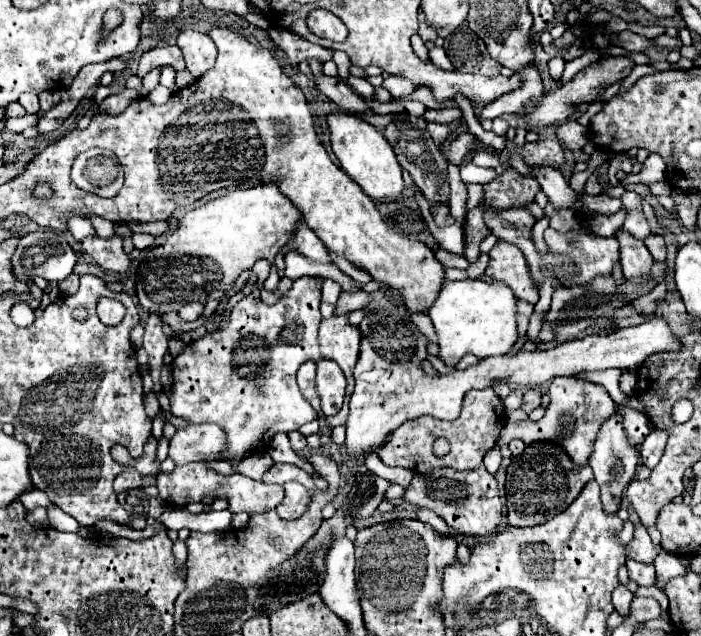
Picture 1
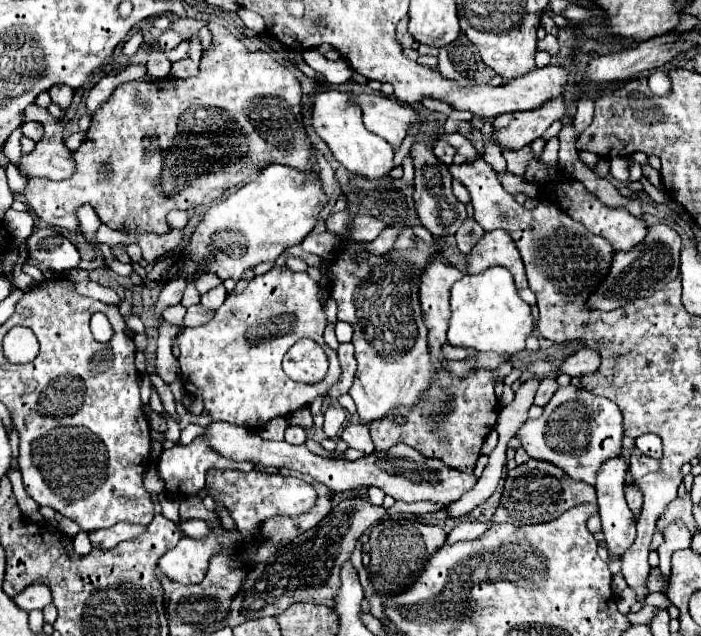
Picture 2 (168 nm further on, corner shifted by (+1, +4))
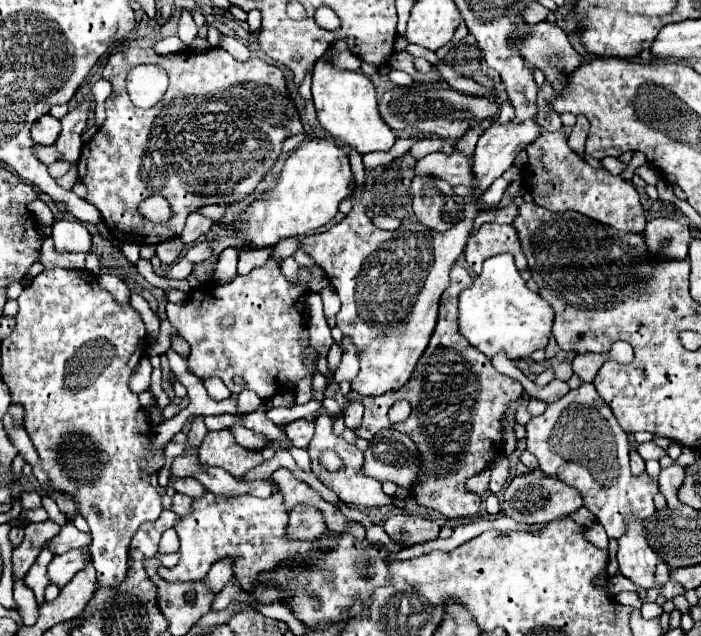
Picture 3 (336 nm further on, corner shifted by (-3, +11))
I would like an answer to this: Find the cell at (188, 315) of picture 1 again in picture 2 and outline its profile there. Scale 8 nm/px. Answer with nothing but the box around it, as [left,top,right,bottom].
[201,284,227,310]

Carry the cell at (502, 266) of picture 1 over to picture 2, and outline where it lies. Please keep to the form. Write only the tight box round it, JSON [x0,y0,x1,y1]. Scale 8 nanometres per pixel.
[467,230,525,288]

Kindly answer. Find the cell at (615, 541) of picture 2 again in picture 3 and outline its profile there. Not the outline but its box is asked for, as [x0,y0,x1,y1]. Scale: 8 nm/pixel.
[617,513,657,589]

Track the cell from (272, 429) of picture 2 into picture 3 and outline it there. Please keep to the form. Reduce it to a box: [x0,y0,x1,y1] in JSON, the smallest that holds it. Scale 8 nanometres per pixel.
[185,417,209,453]

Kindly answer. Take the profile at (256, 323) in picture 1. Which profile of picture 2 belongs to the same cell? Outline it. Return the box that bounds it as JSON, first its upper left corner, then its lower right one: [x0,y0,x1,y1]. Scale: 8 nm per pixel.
[179,266,341,430]

